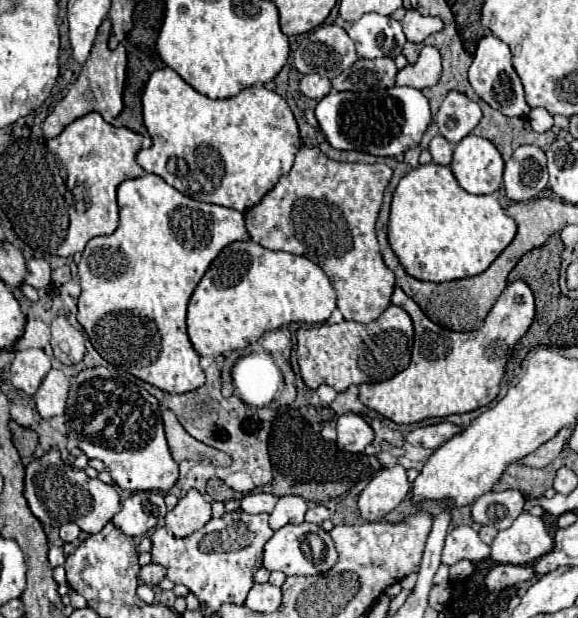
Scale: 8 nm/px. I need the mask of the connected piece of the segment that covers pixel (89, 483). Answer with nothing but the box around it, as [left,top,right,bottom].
[24,447,120,533]

